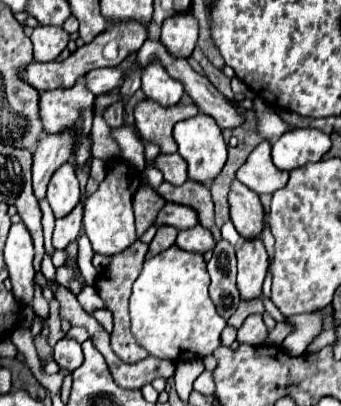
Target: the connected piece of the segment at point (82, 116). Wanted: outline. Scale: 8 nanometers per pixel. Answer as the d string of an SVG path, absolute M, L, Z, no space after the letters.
M85 76L77 80L72 88L59 88L41 92L39 108L41 108L41 120L45 134L61 134L71 132L75 134L75 150L73 150L73 166L85 168L91 164L91 146L89 146L89 134L91 134L91 122L93 122L93 102L95 96L86 87Z

